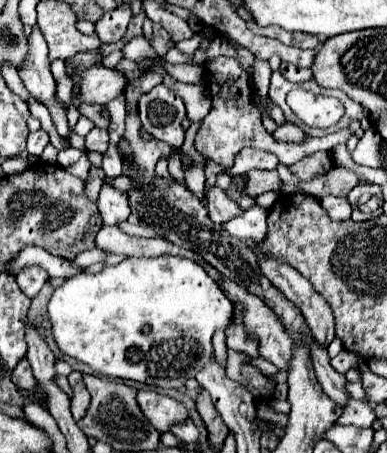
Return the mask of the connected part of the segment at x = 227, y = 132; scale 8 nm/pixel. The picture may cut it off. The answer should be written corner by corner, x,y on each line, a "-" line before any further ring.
221,55
221,57
215,57
205,63
205,83
207,83
207,91
209,91
213,103
211,103
209,115
201,121
201,127
195,137
195,149
205,159
217,161
219,165
231,169
235,155
243,147
257,147
257,149
263,149
263,151
277,155
279,163
293,165
299,159
303,159
305,155
311,155
315,151
321,151
321,149
331,151
335,145
347,143
347,139
351,137
349,129
339,129
339,131
329,133
325,137
307,137
301,143
281,145
281,143
273,141
261,123
261,113
253,101
253,87
251,87
249,79
251,79
249,73
239,65
237,59
229,59
229,57

